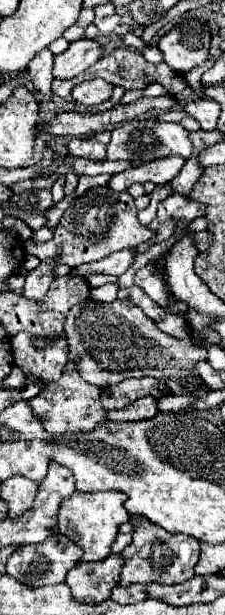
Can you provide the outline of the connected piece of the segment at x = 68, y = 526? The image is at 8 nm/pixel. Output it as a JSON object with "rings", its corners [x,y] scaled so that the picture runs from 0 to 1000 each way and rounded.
{"rings":[[[431,798],[431,802],[324,802],[298,808],[262,828],[262,863],[369,889],[360,912],[449,912],[493,899],[493,886],[520,873],[520,860],[538,850],[573,847],[573,834],[556,828],[564,805],[529,798]]]}

